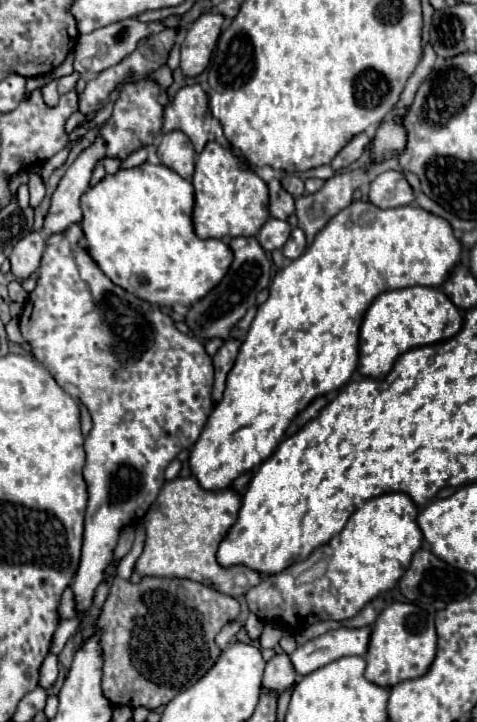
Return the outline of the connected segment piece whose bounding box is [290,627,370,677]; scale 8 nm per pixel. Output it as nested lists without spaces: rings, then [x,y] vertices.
[[[340,627],[336,631],[328,631],[326,635],[320,635],[300,645],[290,655],[292,667],[300,677],[304,677],[340,657],[364,655],[368,649],[368,635],[370,635],[370,627],[362,627],[362,629]]]

